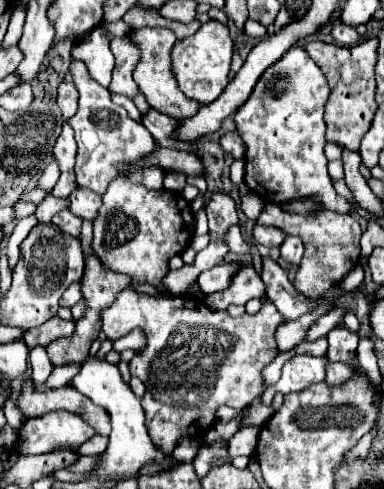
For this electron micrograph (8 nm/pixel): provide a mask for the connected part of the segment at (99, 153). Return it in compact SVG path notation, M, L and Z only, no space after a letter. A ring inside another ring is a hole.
M74 60L70 66L72 80L80 92L80 108L76 116L72 116L68 122L76 132L76 142L78 142L78 156L76 156L76 180L80 186L90 188L96 194L104 194L108 184L114 178L128 178L134 184L142 184L150 190L160 190L162 180L164 180L164 170L162 168L132 168L130 172L118 172L118 164L128 164L134 166L140 156L152 150L154 138L150 132L136 120L128 116L128 112L122 106L116 106L110 100L110 94L106 88L102 88L96 80L88 76L88 70L82 62Z

